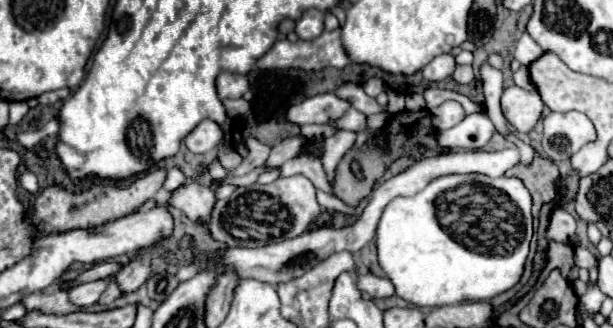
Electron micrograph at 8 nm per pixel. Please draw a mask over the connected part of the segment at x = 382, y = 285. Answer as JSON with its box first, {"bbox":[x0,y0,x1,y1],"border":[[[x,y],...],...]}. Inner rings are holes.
{"bbox":[356,272,394,300],"border":[[[372,272],[366,274],[366,276],[358,276],[358,278],[356,278],[356,284],[358,284],[358,290],[366,292],[372,300],[394,296],[394,286],[392,286],[392,282],[386,280],[386,278],[378,278],[378,276],[374,276]]]}

